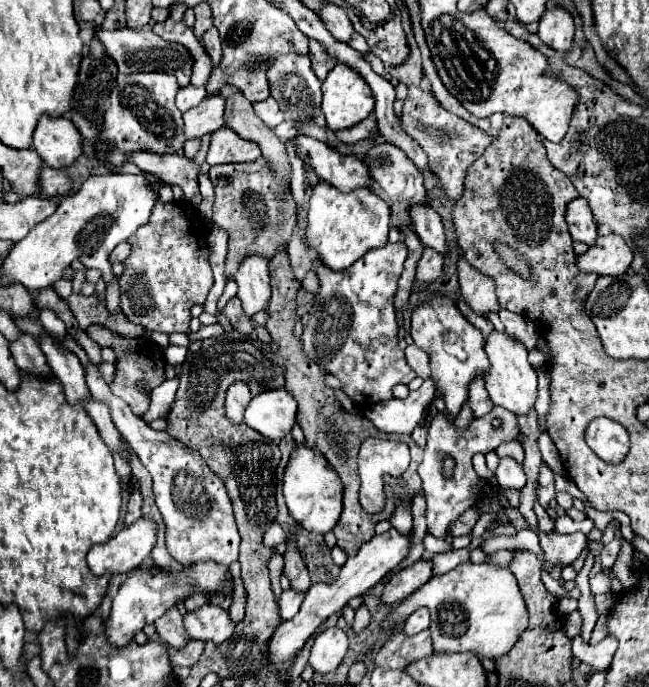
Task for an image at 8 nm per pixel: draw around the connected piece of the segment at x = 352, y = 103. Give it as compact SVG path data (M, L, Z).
M336 65L322 83L322 111L330 131L350 129L374 111L374 97L366 81L348 65Z

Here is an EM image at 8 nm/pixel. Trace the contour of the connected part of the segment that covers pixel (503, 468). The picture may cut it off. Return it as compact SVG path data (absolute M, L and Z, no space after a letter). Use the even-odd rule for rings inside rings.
M510 457L500 459L500 465L498 465L494 475L498 479L500 489L522 489L526 483L526 475L522 471L522 465L518 465Z

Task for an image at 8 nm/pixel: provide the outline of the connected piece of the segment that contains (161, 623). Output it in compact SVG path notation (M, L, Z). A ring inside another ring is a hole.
M170 609L166 615L156 619L154 627L156 627L156 635L162 639L162 643L166 643L172 649L182 649L190 641L188 633L184 629L184 623L182 623L182 613L178 609Z

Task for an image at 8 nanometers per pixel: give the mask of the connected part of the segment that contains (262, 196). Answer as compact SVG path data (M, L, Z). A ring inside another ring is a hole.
M258 157L252 163L230 163L230 165L214 165L208 171L210 181L214 183L214 191L216 191L216 203L214 203L214 223L218 227L222 227L228 233L228 257L226 257L226 279L234 277L236 269L240 267L240 261L250 255L250 253L258 253L266 259L272 259L278 247L286 247L292 235L292 229L296 225L296 203L292 199L292 193L288 189L284 189L284 185L280 183L280 177L270 171L268 163Z

